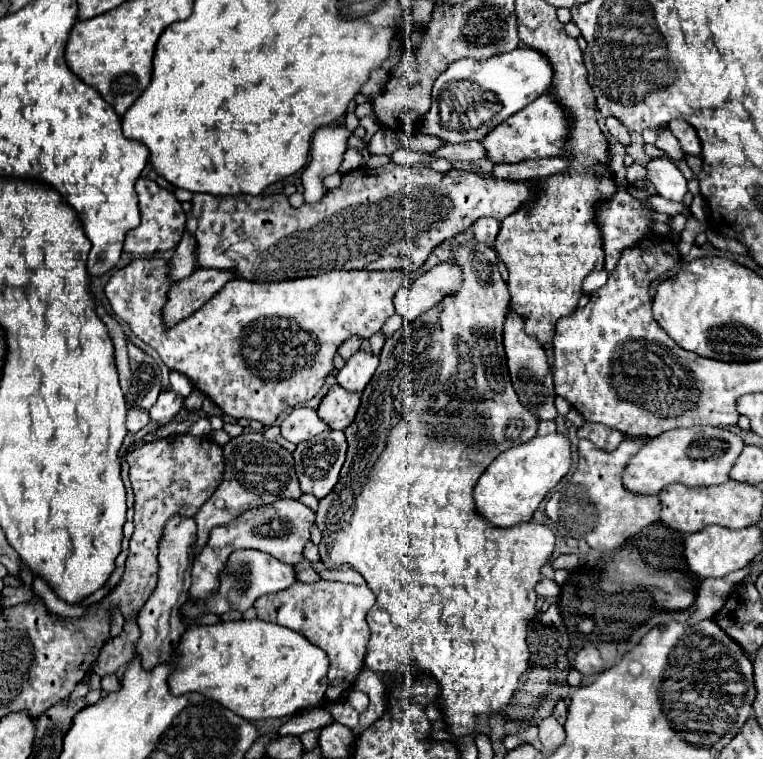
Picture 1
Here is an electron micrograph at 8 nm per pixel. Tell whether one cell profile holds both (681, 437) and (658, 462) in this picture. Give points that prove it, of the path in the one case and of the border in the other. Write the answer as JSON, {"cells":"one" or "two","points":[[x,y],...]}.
{"cells":"one","points":[[660,462]]}

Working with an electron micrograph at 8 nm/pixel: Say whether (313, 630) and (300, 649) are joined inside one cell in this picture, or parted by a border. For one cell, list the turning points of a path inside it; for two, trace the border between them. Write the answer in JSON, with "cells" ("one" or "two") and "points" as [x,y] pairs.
{"cells":"two","points":[[271,622],[298,632],[298,634],[308,639],[314,646],[321,648],[329,658],[328,678]]}

